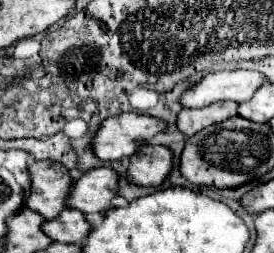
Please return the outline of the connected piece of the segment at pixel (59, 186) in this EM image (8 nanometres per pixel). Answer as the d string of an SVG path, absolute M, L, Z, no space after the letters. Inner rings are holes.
M39 160L29 164L31 192L25 206L39 212L45 220L53 220L63 208L71 190L71 178L63 164L51 160Z

